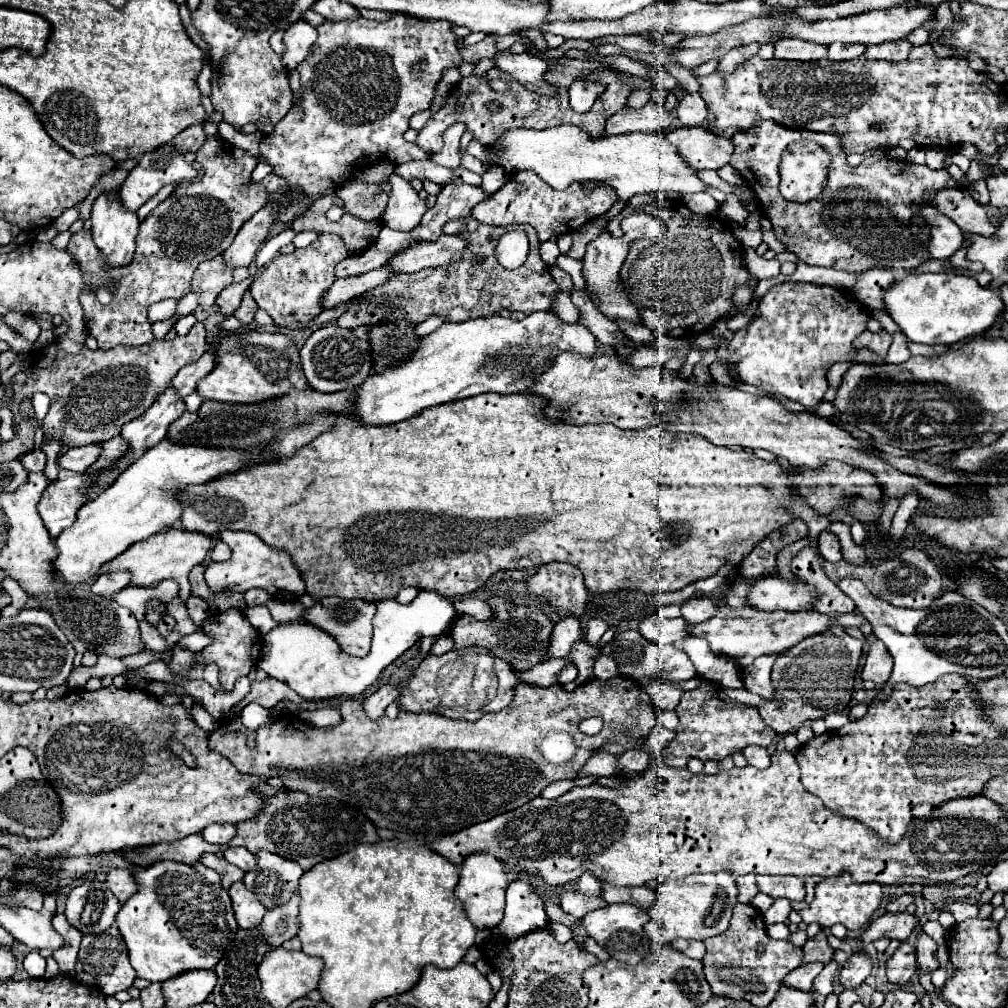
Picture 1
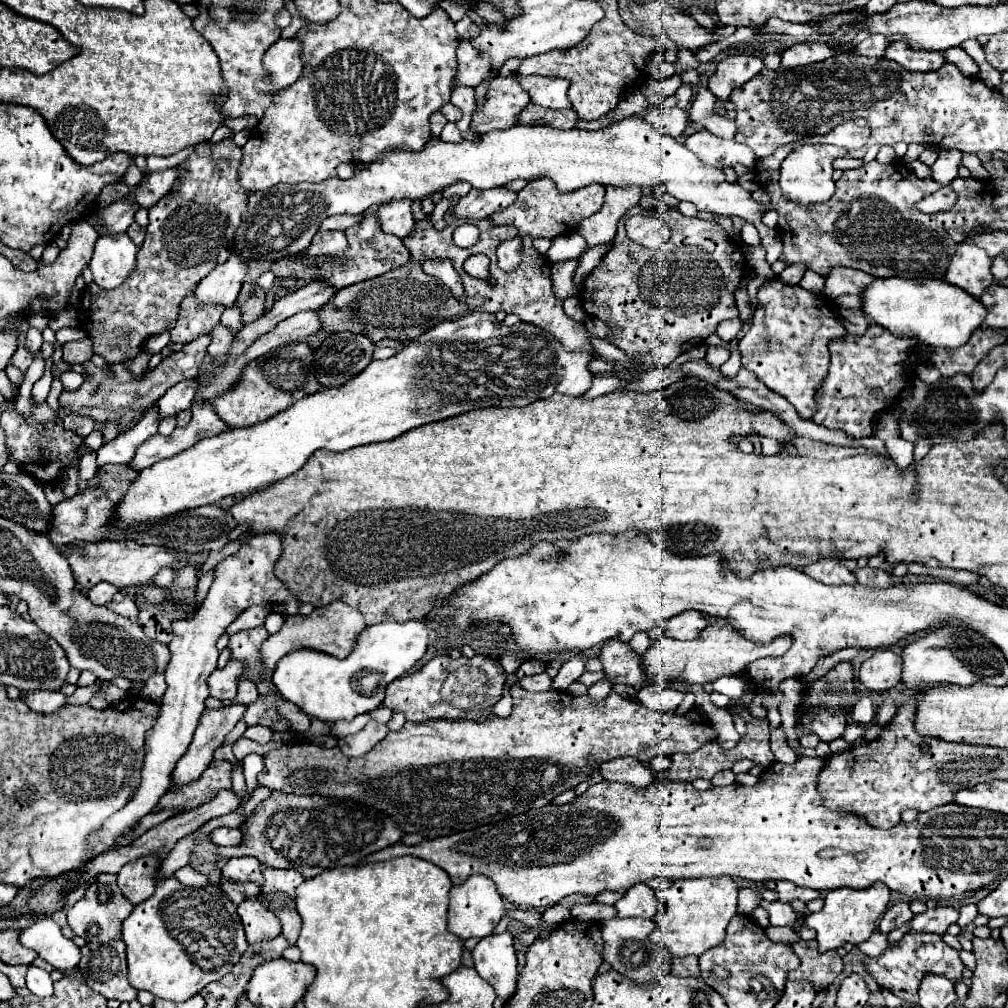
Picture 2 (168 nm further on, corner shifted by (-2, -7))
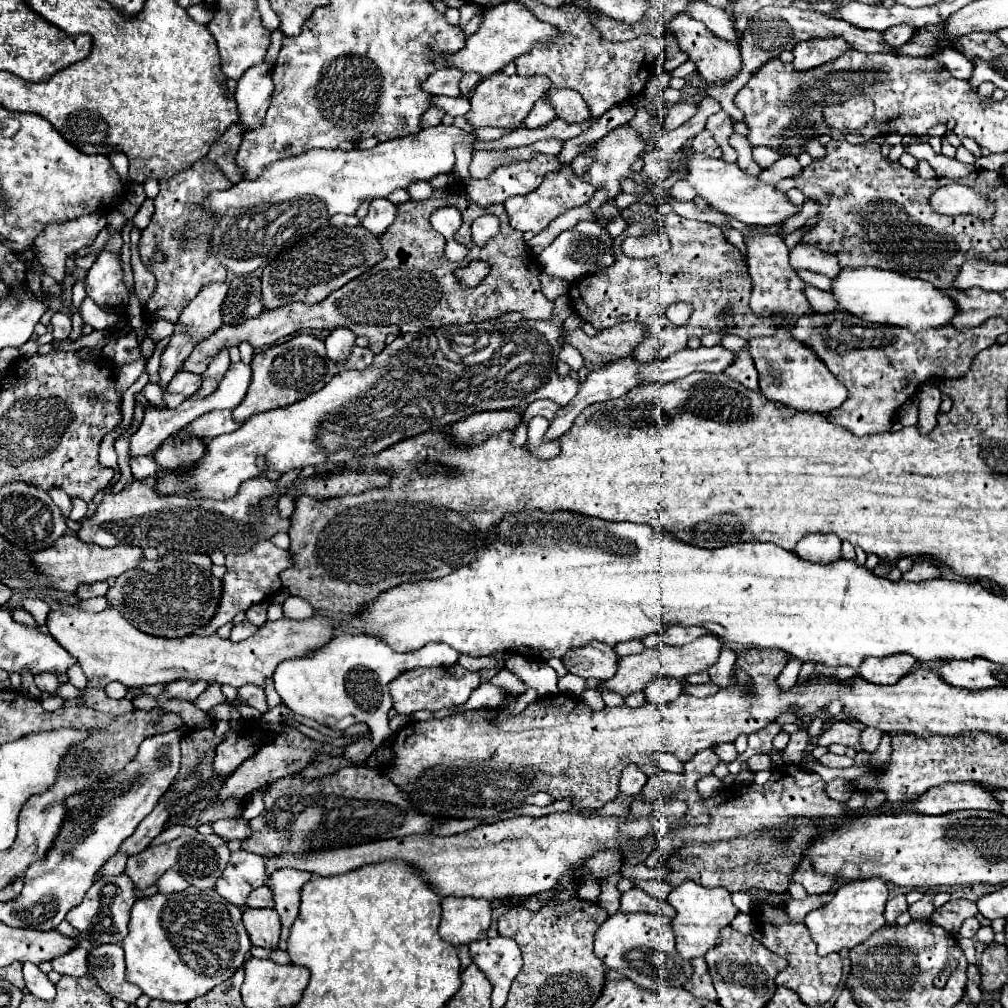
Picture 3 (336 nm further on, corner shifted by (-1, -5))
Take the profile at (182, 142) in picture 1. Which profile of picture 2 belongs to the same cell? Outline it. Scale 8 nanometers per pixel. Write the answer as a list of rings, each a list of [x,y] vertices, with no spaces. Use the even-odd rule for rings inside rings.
[[[178,165],[172,167],[172,169],[166,169],[166,171],[146,173],[140,189],[134,193],[136,203],[140,207],[152,207],[174,185],[176,177],[178,177]]]

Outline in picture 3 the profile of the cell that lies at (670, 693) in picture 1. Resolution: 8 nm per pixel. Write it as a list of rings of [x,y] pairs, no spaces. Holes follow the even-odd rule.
[[[659,677],[651,679],[649,685],[645,687],[645,697],[647,701],[653,703],[669,703],[681,695],[681,683],[677,679],[665,679]]]

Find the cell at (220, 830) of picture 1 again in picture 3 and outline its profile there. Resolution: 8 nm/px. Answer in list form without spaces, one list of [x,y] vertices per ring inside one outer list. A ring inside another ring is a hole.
[[[221,819],[221,821],[213,823],[213,829],[225,841],[233,841],[233,839],[243,841],[251,835],[249,823],[245,823],[245,819]]]

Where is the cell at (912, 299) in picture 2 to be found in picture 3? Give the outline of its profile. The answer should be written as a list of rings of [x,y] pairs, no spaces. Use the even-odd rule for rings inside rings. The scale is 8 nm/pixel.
[[[843,267],[841,275],[837,275],[837,279],[831,283],[831,293],[843,311],[859,317],[861,321],[897,325],[913,333],[923,329],[939,329],[947,325],[957,313],[955,303],[949,299],[949,295],[941,289],[935,289],[929,281],[911,279],[875,267]]]

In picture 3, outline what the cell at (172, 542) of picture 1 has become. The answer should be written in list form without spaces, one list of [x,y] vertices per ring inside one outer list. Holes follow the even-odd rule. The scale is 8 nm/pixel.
[[[63,535],[53,547],[31,553],[33,567],[37,567],[37,571],[41,571],[41,575],[49,579],[49,589],[69,593],[73,593],[81,583],[95,583],[95,581],[107,581],[109,577],[119,577],[123,571],[137,567],[141,557],[143,555],[139,547],[129,545],[97,547],[95,543],[83,543],[81,539],[77,539],[77,535]]]

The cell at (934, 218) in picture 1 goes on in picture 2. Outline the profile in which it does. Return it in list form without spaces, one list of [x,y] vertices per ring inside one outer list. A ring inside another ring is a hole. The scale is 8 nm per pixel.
[[[962,241],[962,245],[956,245],[956,253],[948,261],[942,279],[962,287],[974,297],[980,297],[980,293],[992,285],[990,255],[974,243]]]

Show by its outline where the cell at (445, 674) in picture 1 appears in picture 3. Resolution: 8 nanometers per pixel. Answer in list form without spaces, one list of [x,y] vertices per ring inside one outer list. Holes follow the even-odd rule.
[[[451,665],[451,667],[437,667],[437,669],[405,671],[405,675],[395,679],[389,685],[389,689],[393,697],[393,709],[397,709],[403,715],[411,715],[421,709],[437,711],[437,709],[457,707],[469,699],[469,695],[479,687],[479,683],[481,683],[479,673],[471,673],[461,665]]]

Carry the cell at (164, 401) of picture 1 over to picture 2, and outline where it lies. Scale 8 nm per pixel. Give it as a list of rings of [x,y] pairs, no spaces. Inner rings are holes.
[[[196,379],[182,381],[182,383],[170,387],[164,393],[164,397],[160,397],[160,401],[158,401],[158,421],[166,419],[166,417],[176,417],[180,411],[190,409],[192,399],[196,395],[196,387],[198,387]]]

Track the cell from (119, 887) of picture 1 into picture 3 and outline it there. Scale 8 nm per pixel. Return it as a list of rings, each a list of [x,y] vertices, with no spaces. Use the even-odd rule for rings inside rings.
[[[191,835],[191,837],[179,837],[171,843],[161,843],[155,847],[147,847],[143,853],[133,855],[127,859],[127,869],[125,873],[133,879],[135,887],[139,891],[145,891],[147,887],[155,885],[155,881],[167,871],[175,869],[185,877],[185,881],[197,889],[207,889],[213,887],[215,881],[221,877],[225,865],[229,863],[231,851],[227,849],[227,843],[219,835]]]

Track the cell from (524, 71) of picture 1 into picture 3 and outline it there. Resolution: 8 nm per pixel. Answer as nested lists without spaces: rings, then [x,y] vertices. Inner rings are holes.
[[[551,87],[547,91],[547,99],[553,103],[553,107],[557,111],[557,117],[565,123],[583,123],[583,121],[591,119],[587,103],[573,89]]]

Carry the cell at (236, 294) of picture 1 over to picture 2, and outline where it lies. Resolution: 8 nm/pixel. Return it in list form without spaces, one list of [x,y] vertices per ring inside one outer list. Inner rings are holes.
[[[218,323],[210,333],[210,345],[208,345],[208,355],[212,357],[212,361],[222,361],[226,351],[228,351],[228,345],[232,343],[232,329],[224,327],[222,323]]]

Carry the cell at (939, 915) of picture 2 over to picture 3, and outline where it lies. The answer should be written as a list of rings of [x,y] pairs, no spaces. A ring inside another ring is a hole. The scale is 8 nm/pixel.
[[[955,899],[955,901],[949,901],[945,907],[937,909],[933,915],[931,915],[931,923],[937,923],[941,925],[945,931],[957,935],[959,933],[959,927],[963,925],[965,919],[969,917],[975,917],[977,915],[977,905],[973,901],[967,901],[967,899]]]

